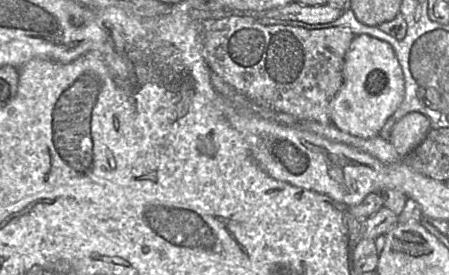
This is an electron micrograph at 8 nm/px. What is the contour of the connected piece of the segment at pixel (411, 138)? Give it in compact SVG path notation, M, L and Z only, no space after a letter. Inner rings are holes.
M411 112L395 123L389 141L399 156L405 157L425 139L431 129L428 117L419 112Z

